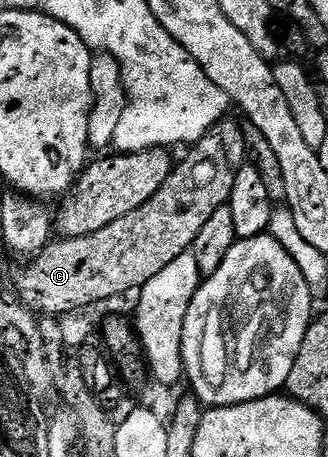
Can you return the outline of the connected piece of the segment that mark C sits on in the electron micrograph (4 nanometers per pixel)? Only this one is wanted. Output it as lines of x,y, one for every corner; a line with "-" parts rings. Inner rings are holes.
230,119
219,120
212,130
208,130
208,134
200,137
197,144
187,151
190,153
179,164
177,161
173,165
164,186
160,186
160,190
156,190
154,197
144,202
144,206
132,210
132,214
124,214
124,218
116,218
112,226
104,226
104,230
96,230
96,234
88,234
84,238
51,239
46,248
33,257
26,264
27,268
19,274
16,283
18,299
35,314
63,318
68,312
78,312
101,300
114,300
125,292
139,290
150,278
155,278
164,266
171,265
180,254
191,251
196,234
200,234
204,222
208,222
216,210
229,205
232,186
236,186
236,172
248,160
242,124

